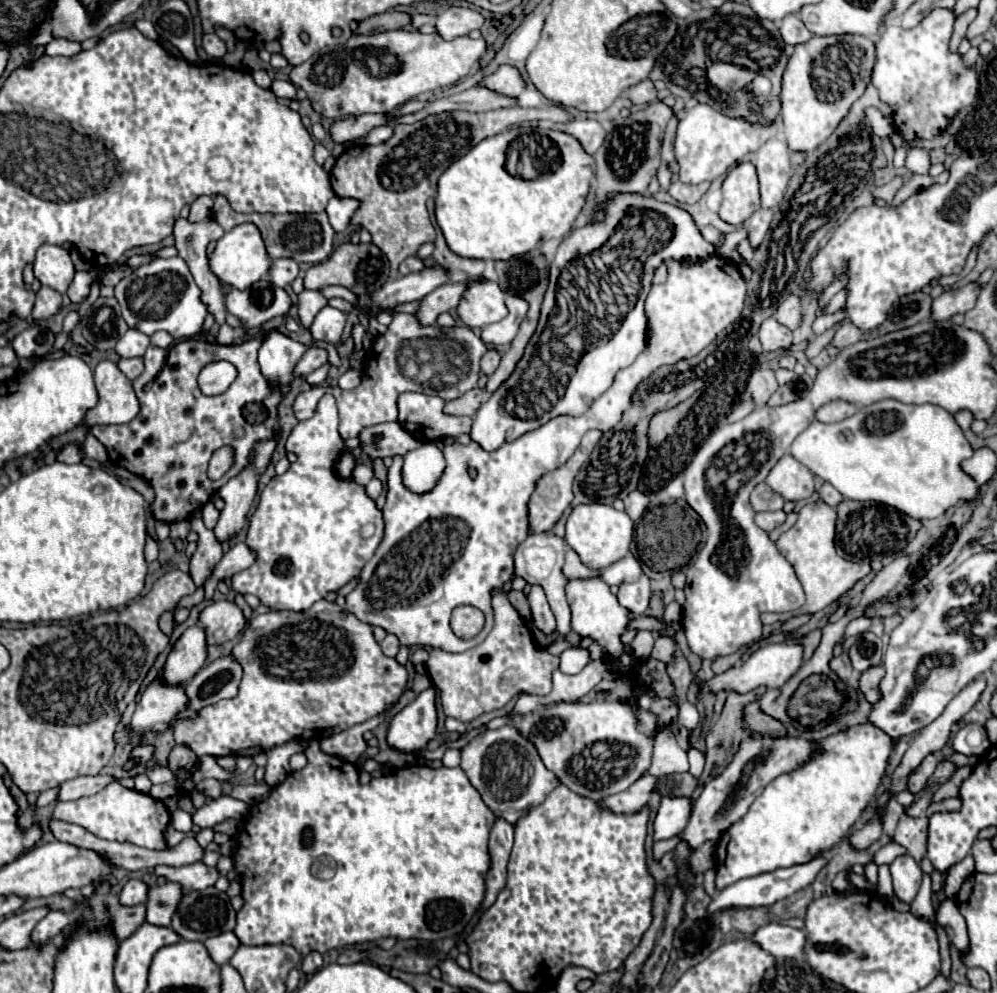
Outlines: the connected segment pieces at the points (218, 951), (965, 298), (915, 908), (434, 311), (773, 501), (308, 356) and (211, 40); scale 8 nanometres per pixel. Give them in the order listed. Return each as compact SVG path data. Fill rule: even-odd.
M223 932L215 938L209 938L205 942L205 946L217 964L227 964L231 960L231 956L235 954L235 950L241 946L241 942L233 932Z
M975 282L965 284L957 290L947 290L933 300L931 320L949 320L953 314L965 314L975 306L979 286Z
M925 874L921 888L915 896L915 900L911 902L911 912L919 918L927 918L929 922L935 920L935 908L933 908L933 900L931 900L931 878Z
M447 282L445 286L435 288L435 292L427 294L415 312L415 318L421 326L431 326L435 324L437 316L441 312L451 312L459 304L459 298L465 290L467 282Z
M757 484L755 490L751 492L751 506L755 512L765 512L765 510L783 510L785 500L773 492L767 484Z
M309 348L303 358L299 360L299 364L295 366L295 376L305 376L311 374L313 370L317 370L319 366L323 366L327 362L327 350L325 348Z
M205 34L201 46L203 46L203 50L205 50L211 58L223 58L223 56L227 54L225 44L219 40L217 34Z

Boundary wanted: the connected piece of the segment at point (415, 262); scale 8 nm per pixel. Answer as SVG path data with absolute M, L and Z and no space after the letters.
M409 256L407 260L403 260L403 264L399 266L401 274L411 274L411 272L421 272L423 270L423 262L415 256Z

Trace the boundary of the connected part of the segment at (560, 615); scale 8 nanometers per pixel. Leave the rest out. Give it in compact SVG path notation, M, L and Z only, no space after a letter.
M551 530L529 534L527 540L519 544L519 548L515 550L515 576L523 576L529 584L539 584L545 590L549 606L557 618L557 632L567 634L571 632L571 610L565 598L565 586L569 580L561 570L563 562L565 562L565 542Z

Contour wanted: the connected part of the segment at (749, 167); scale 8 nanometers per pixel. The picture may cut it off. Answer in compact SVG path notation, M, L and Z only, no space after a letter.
M751 162L737 164L723 182L723 202L719 208L721 220L743 224L759 208L757 172Z

